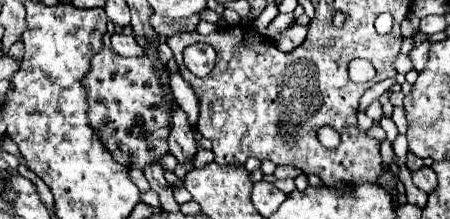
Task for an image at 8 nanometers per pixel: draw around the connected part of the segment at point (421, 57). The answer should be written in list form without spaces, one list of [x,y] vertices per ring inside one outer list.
[[[428,39],[422,41],[420,45],[416,45],[416,47],[410,51],[408,57],[412,59],[416,71],[420,71],[420,69],[426,65],[426,61],[428,61],[428,51],[430,51],[430,41],[428,41]]]

